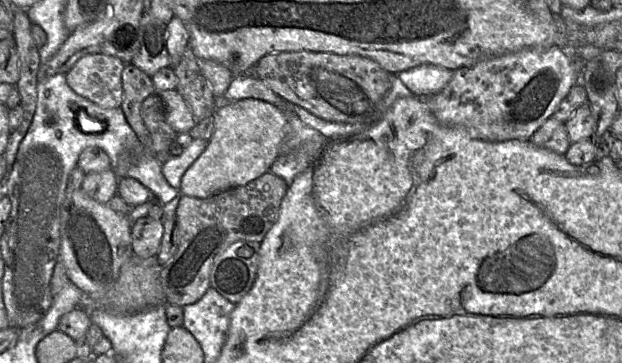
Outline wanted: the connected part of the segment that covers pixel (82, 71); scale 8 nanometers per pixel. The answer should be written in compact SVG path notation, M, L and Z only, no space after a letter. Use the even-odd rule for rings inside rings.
M88 53L66 73L66 82L75 93L101 108L117 108L123 99L121 74L124 64L116 56Z

